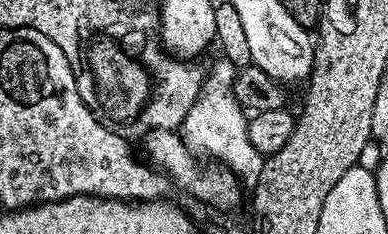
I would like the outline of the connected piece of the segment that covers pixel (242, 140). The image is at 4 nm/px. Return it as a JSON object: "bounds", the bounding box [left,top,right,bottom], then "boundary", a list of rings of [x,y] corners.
{"bounds":[180,56,265,186],"boundary":[[[223,56],[216,57],[210,72],[203,77],[201,90],[199,90],[196,102],[192,109],[185,115],[185,122],[182,123],[180,134],[196,154],[210,154],[221,158],[226,163],[229,171],[240,177],[247,185],[252,186],[260,176],[263,169],[265,157],[252,145],[248,138],[247,126],[249,119],[245,110],[241,107],[233,94],[232,87],[239,71],[235,64]]]}

